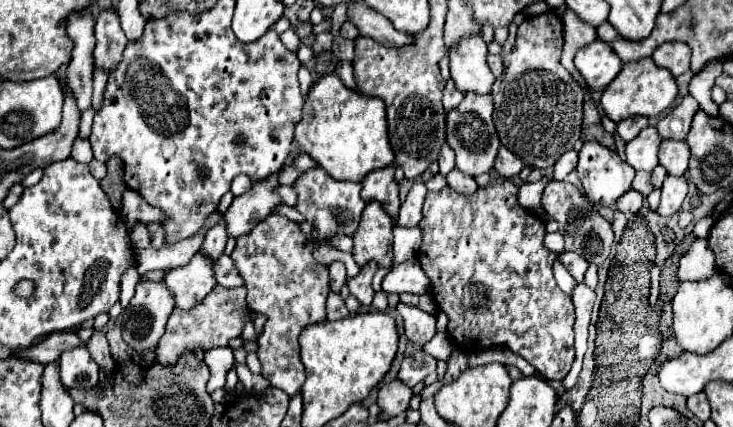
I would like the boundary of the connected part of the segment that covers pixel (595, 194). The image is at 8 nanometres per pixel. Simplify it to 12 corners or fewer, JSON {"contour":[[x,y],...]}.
{"contour":[[586,142],[576,172],[592,204],[614,206],[634,170],[614,150]]}

